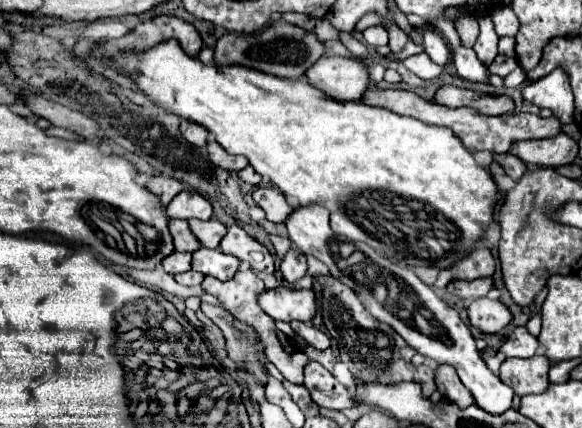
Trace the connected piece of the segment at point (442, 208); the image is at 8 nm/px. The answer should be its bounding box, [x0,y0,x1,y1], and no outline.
[112,40,498,268]

